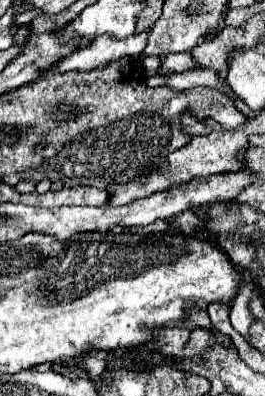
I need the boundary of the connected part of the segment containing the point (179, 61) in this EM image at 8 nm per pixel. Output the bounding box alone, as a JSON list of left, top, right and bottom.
[158,53,192,75]

